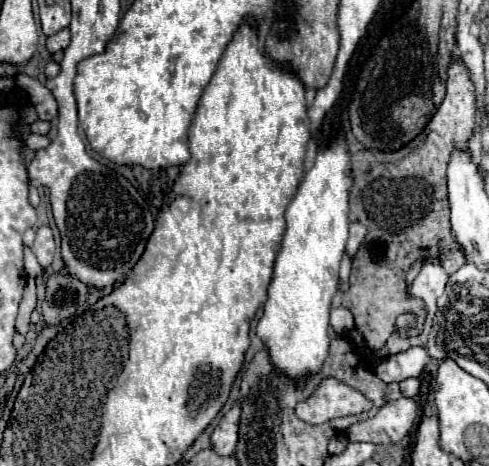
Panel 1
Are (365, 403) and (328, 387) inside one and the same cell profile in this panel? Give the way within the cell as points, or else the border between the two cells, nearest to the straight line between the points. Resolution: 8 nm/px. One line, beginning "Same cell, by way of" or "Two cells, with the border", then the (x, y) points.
Same cell, by way of (360, 401)

